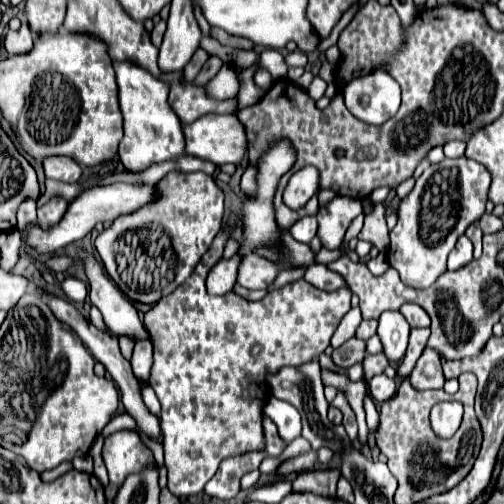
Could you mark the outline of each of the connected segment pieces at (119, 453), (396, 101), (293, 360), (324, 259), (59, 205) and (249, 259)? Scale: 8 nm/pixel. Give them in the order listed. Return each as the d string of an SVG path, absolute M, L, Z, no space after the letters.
M116 431L104 441L102 459L114 487L122 487L124 479L132 473L156 467L150 447L140 439L138 431Z
M386 67L352 79L342 95L348 111L368 125L384 125L400 107L400 85Z
M232 213L226 221L226 227L214 237L210 251L200 259L192 275L176 291L162 297L150 311L144 313L144 327L154 345L150 385L162 403L160 419L168 489L176 497L200 493L224 459L264 449L262 413L264 405L272 397L266 377L278 373L286 365L304 365L324 353L338 323L350 311L352 293L348 289L328 293L312 287L304 279L270 291L262 301L248 301L234 291L228 291L226 295L210 295L204 285L206 275L210 267L222 259L224 245L238 221L240 215Z
M320 249L318 251L318 257L316 257L316 261L318 263L332 263L332 261L336 261L336 259L340 259L344 255L344 251L342 249L334 249L334 251L330 251L330 249Z
M60 197L48 201L46 205L42 205L38 209L38 221L36 221L36 225L40 229L44 229L44 231L52 229L54 225L60 223L60 219L62 219L62 215L64 215L66 209L68 209L68 203L64 199L60 199Z
M250 253L244 257L244 263L240 265L238 283L246 289L268 289L278 277L278 273L280 267L276 263Z

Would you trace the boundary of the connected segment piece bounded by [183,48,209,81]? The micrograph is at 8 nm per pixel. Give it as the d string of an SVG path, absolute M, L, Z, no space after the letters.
M198 48L190 61L188 61L188 64L183 69L184 78L187 81L193 81L202 69L203 65L208 60L208 58L209 54L205 50Z

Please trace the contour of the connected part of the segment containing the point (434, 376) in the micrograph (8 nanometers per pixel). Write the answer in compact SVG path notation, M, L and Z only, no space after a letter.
M426 347L422 351L414 371L410 373L410 381L416 389L442 389L446 379L442 373L440 355L432 347Z

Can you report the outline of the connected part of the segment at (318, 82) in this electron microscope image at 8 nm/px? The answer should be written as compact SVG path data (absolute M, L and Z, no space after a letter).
M314 77L314 81L312 81L312 85L306 89L314 99L320 99L320 97L324 97L324 93L326 93L326 81L324 79L320 79L320 77Z

